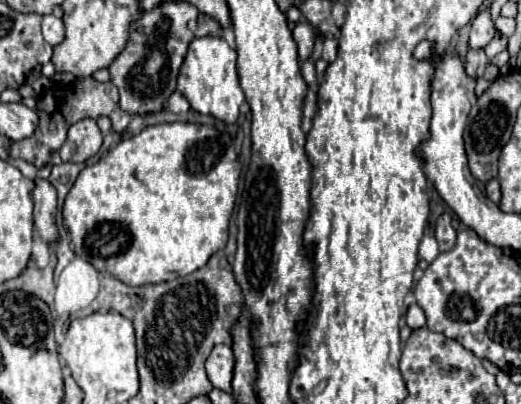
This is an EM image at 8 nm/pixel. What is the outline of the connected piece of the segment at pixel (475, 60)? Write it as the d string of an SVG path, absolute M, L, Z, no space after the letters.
M478 50L478 52L468 52L466 54L466 74L476 80L484 74L486 70L486 64L488 64L488 58L484 54L484 50Z

